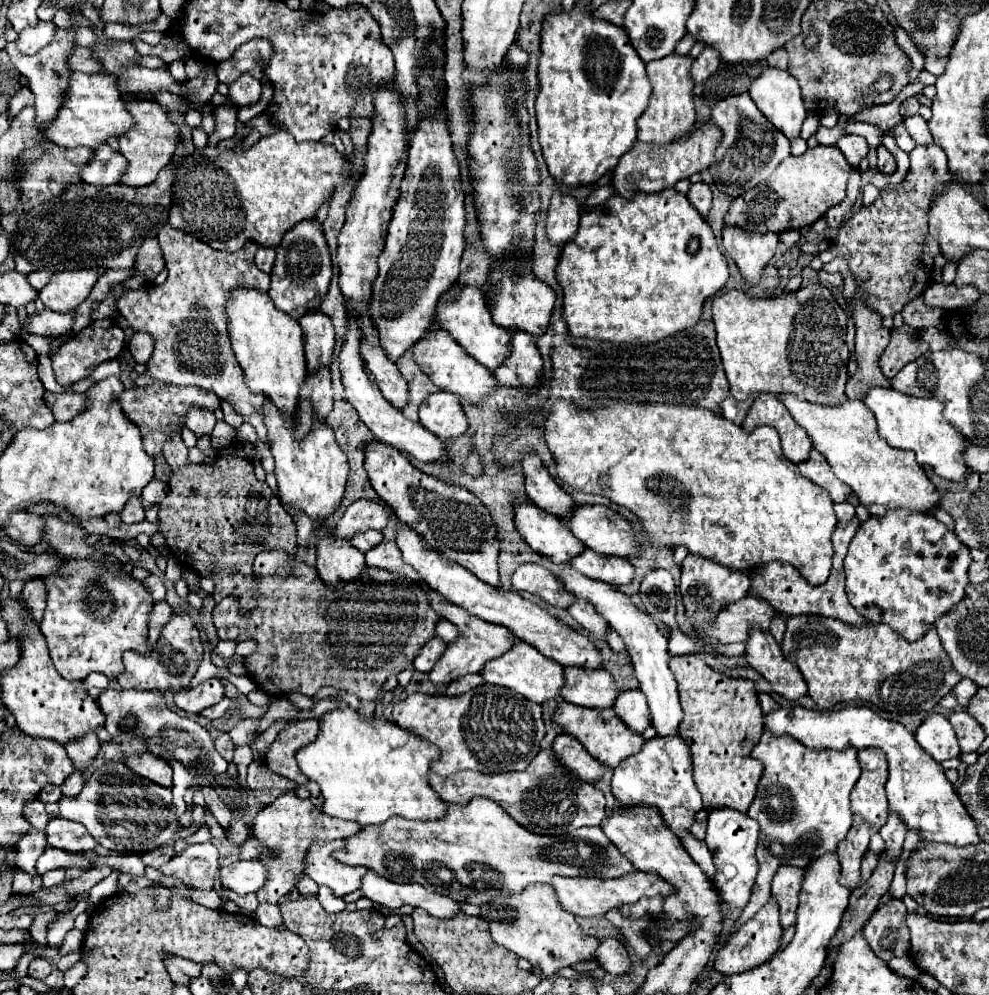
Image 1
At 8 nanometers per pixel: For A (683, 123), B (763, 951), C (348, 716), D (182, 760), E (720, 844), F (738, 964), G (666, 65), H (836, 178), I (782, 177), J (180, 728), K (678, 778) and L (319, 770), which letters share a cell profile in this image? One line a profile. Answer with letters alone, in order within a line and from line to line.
A G
B F
C L
D J
E
H I
K

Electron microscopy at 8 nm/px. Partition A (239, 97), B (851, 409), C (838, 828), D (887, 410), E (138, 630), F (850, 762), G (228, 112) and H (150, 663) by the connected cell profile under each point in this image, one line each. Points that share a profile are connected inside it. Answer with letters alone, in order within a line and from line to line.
A
B
C F
D
E
G
H

